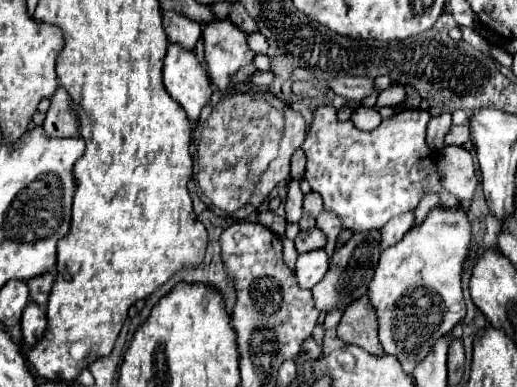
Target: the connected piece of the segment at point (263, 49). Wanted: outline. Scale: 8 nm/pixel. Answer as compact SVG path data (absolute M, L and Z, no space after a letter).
M259 31L249 33L249 35L247 35L247 41L249 41L249 49L255 51L257 54L266 54L269 48L266 37L263 37L263 33L259 33Z

